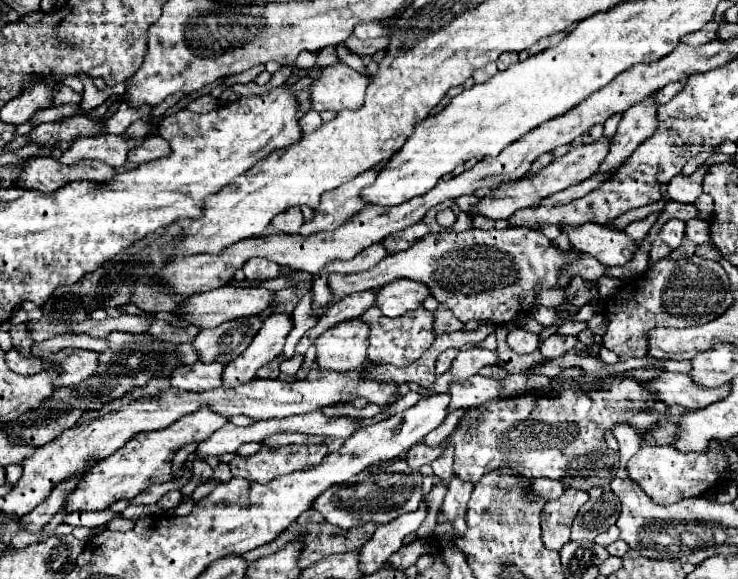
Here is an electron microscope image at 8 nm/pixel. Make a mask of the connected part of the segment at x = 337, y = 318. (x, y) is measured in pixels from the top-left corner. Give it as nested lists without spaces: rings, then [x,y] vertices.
[[[365,290],[361,294],[349,294],[347,298],[341,298],[335,302],[325,314],[319,318],[319,322],[305,334],[311,342],[315,342],[317,336],[321,336],[325,330],[337,326],[339,322],[347,322],[351,318],[359,318],[367,308],[371,308],[377,300],[377,290]]]

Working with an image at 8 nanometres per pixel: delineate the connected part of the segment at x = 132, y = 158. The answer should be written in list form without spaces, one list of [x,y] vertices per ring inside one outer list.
[[[149,134],[149,136],[145,136],[141,146],[129,150],[127,162],[143,164],[143,162],[151,162],[151,160],[163,158],[167,154],[169,154],[169,144],[159,134]]]

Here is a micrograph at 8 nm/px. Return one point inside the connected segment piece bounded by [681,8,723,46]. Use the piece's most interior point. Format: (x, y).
(709, 34)

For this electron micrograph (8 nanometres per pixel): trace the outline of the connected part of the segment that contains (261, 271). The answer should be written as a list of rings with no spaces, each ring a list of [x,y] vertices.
[[[251,258],[249,262],[245,262],[243,272],[249,282],[265,282],[269,278],[279,276],[279,264],[269,262],[265,258]]]

